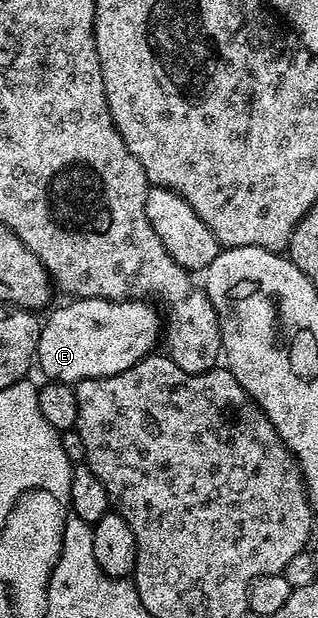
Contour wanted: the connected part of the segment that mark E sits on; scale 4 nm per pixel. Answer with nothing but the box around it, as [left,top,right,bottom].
[35,297,161,385]

